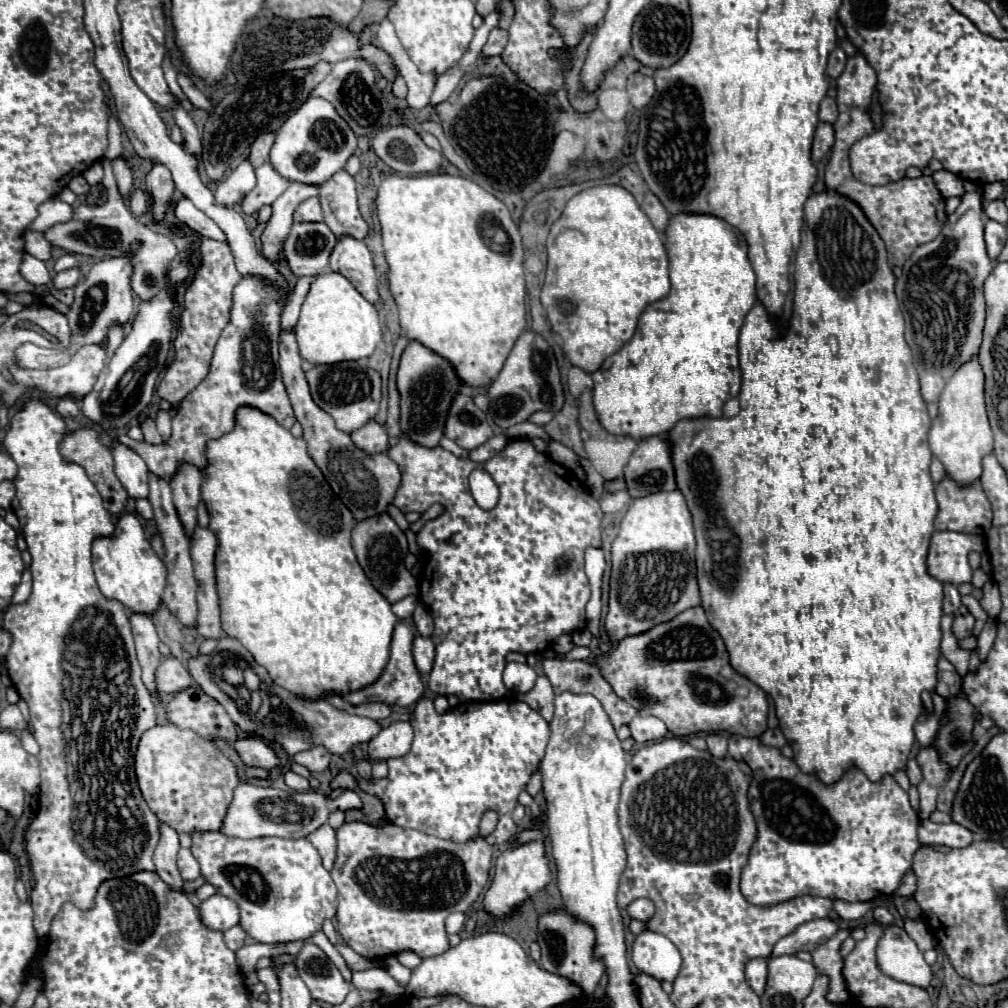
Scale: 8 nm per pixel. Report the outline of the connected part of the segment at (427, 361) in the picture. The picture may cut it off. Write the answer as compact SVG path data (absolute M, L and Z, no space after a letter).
M410 341L402 353L398 377L396 377L398 393L400 393L400 431L410 441L422 447L438 447L444 437L444 423L448 411L452 407L454 397L458 395L462 381L456 377L452 365L442 355L426 349L418 341Z

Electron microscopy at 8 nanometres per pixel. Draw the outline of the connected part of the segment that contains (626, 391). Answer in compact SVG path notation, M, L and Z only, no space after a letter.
M678 213L666 227L666 251L670 261L670 293L650 303L638 319L634 337L606 365L592 373L594 409L602 427L614 435L628 435L636 441L668 433L676 421L690 417L720 417L726 399L740 393L738 333L746 313L756 303L754 269L748 259L748 245L740 233L716 215Z

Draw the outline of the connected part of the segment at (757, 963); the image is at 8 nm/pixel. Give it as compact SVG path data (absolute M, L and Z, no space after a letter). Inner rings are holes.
M752 959L752 961L748 961L748 965L746 965L746 979L748 979L750 987L760 997L764 995L764 989L766 989L766 977L768 977L766 959Z

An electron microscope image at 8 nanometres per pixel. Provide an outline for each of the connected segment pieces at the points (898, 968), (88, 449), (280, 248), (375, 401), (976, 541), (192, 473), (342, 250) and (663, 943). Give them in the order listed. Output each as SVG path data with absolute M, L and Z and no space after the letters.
M894 923L884 927L876 947L876 957L878 969L896 981L922 989L926 989L932 981L932 969L924 961L922 951L916 947L910 935Z
M76 429L74 433L68 433L62 441L60 441L60 453L64 457L66 463L76 463L76 465L82 465L88 479L96 485L102 501L104 501L104 509L112 515L118 515L124 511L126 507L126 499L128 499L128 493L126 489L122 487L122 483L118 481L118 477L114 475L114 459L112 459L112 451L108 447L104 447L98 439L98 431L96 429Z
M290 183L290 187L272 203L272 217L266 223L262 233L262 249L260 255L272 263L276 263L284 255L284 241L290 235L292 227L292 213L296 207L318 193L318 187Z
M342 361L334 365L314 365L306 373L314 403L334 417L336 427L344 433L352 433L372 421L380 405L380 375L358 361Z
M936 531L930 539L930 551L926 559L928 573L940 583L968 583L972 579L972 569L968 565L970 551L984 551L982 537Z
M182 463L174 477L170 479L174 505L178 509L180 519L184 521L184 527L188 529L188 535L192 535L192 529L196 527L196 507L200 503L200 487L202 487L202 473L196 465Z
M350 235L338 237L330 255L330 269L350 279L350 283L372 303L378 301L378 279L374 273L372 253L364 241Z
M642 931L636 935L632 961L642 973L648 973L658 981L674 981L682 965L676 945L672 945L668 937L654 931Z

